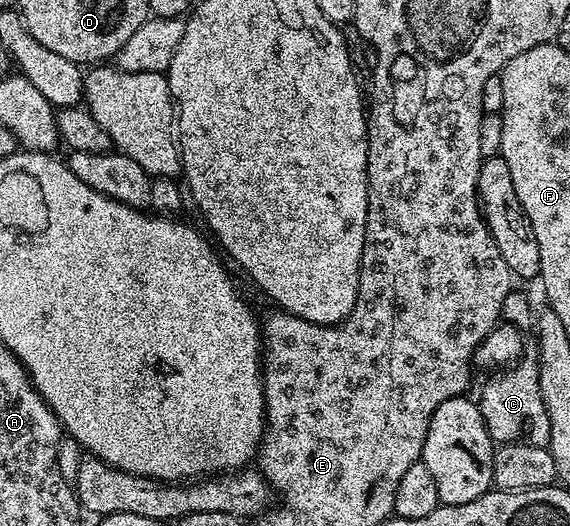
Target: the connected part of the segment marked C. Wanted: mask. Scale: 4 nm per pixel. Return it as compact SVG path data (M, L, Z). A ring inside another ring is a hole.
M535 350L523 352L518 362L511 369L501 370L492 375L493 379L484 387L478 398L478 406L484 418L484 428L493 444L519 443L527 431L532 431L530 441L535 447L548 447L550 441L550 417L542 401L540 388L540 365Z

